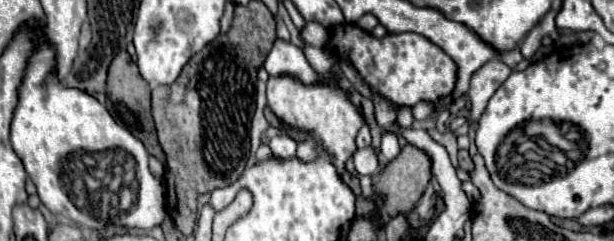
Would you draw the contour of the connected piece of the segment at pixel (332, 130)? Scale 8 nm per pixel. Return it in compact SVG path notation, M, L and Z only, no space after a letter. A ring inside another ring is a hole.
M286 75L270 77L268 79L268 107L280 121L290 125L292 129L308 133L308 141L298 145L298 157L302 161L314 161L322 149L328 155L332 155L332 163L338 175L344 173L346 161L356 151L356 135L358 135L358 129L364 125L364 119L356 111L356 107L352 107L352 103L348 103L348 99L344 99L344 95L336 91L336 87L302 85Z

